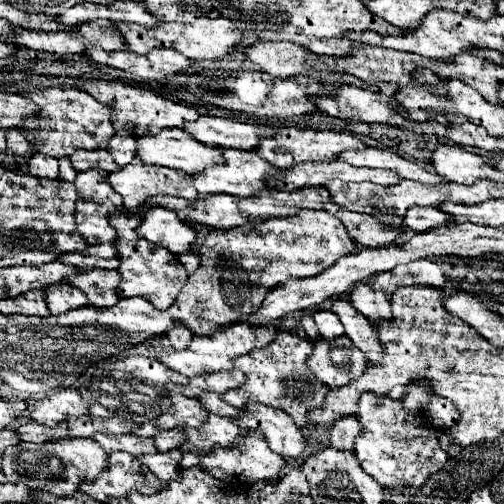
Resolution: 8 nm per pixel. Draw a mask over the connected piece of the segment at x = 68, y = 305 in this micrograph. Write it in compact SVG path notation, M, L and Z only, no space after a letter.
M66 283L50 285L44 291L46 291L46 305L48 305L52 315L60 315L60 313L66 313L74 307L88 305L86 295L82 291L78 291L76 287L70 287Z

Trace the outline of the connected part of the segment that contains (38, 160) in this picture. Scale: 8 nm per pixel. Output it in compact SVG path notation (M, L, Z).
M36 153L34 159L30 159L30 173L34 177L44 177L44 179L58 179L58 159Z

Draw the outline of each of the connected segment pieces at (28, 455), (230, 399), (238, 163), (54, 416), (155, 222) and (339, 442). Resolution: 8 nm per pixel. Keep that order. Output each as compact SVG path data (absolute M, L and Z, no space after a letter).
M54 439L32 449L24 449L22 445L8 447L2 457L2 471L6 481L10 483L26 483L32 489L46 489L54 495L74 495L78 491L78 483L82 475L98 475L106 467L106 453L98 449L92 439Z
M276 331L276 337L268 347L254 349L246 355L240 355L238 359L232 359L234 369L244 371L246 383L222 393L222 399L234 407L244 407L248 401L278 407L278 409L286 411L300 429L312 429L314 425L306 423L304 415L310 407L324 403L326 385L322 381L314 379L314 375L310 375L310 371L306 371L304 361L310 355L310 351L312 351L312 343L308 339L302 339L290 331Z
M214 147L214 149L220 151L220 155L224 157L224 163L214 165L214 169L206 169L206 171L200 171L194 175L194 187L196 187L200 197L210 195L210 193L250 197L250 195L256 195L260 189L266 187L266 183L264 183L266 177L282 175L282 171L278 167L266 163L254 151L242 151L242 149L232 149L232 147Z
M62 387L62 391L56 391L54 395L34 401L28 405L30 419L44 423L44 425L56 425L66 419L66 415L82 417L88 415L88 403L78 395L72 387Z
M152 207L152 211L142 217L136 233L172 253L184 253L192 243L196 243L194 229L164 207Z
M352 415L340 417L336 419L334 427L332 427L332 437L330 437L330 445L334 449L346 449L352 451L354 449L354 435L358 435L360 427L358 427L358 419Z

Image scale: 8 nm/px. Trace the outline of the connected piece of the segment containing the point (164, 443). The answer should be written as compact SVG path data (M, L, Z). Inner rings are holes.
M164 429L164 431L160 431L158 435L152 437L158 451L176 449L180 445L180 439L182 439L182 433L178 429Z

